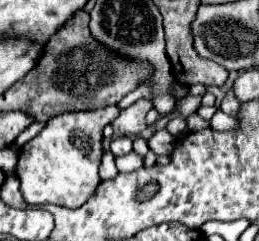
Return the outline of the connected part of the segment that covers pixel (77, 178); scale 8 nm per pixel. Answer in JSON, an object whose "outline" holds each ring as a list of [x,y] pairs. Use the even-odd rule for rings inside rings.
{"outline":[[[107,106],[99,110],[87,110],[87,112],[65,112],[47,122],[47,126],[21,148],[19,164],[17,164],[17,178],[21,180],[21,194],[25,202],[29,204],[59,204],[67,208],[77,208],[87,202],[95,194],[95,188],[99,186],[99,164],[103,156],[101,140],[103,140],[103,128],[111,124],[119,114],[117,106]]]}

